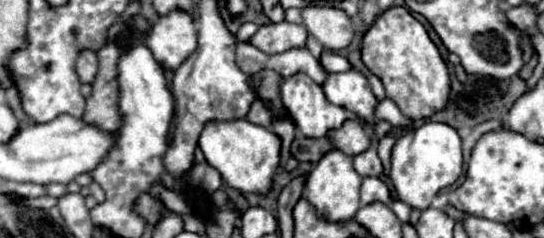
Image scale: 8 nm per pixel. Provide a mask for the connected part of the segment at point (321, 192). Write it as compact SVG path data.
M331 150L309 172L305 182L305 196L315 206L315 210L319 210L319 214L329 222L345 222L345 220L351 220L361 206L359 204L361 180L363 178L355 174L353 158L343 154L341 150Z

